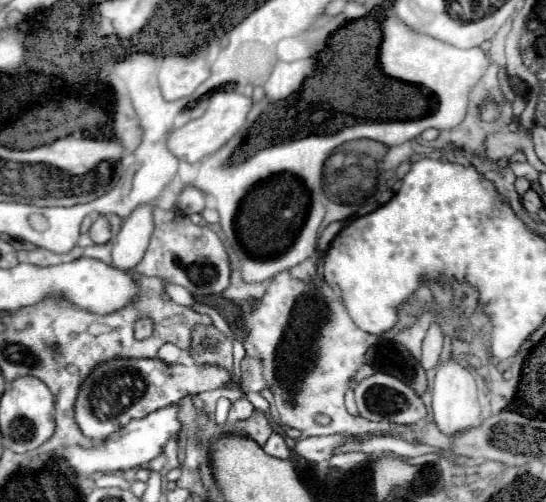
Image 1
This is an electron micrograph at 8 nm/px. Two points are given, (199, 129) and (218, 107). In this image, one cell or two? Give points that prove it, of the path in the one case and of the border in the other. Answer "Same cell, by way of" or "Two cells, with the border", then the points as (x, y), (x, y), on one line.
Same cell, by way of (208, 121)

